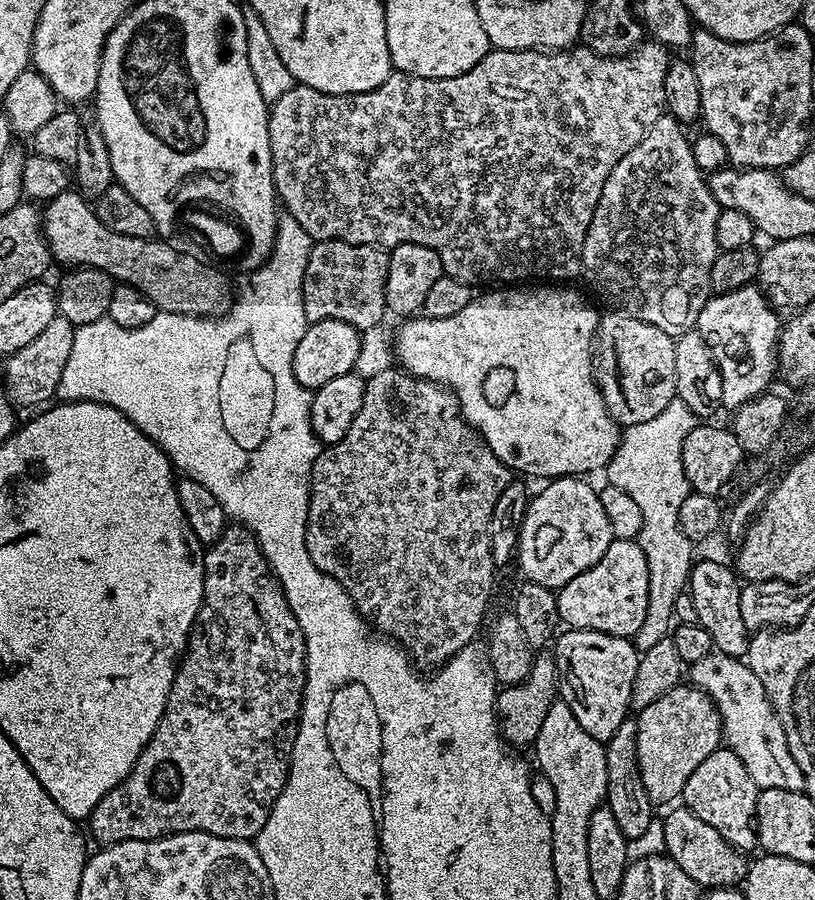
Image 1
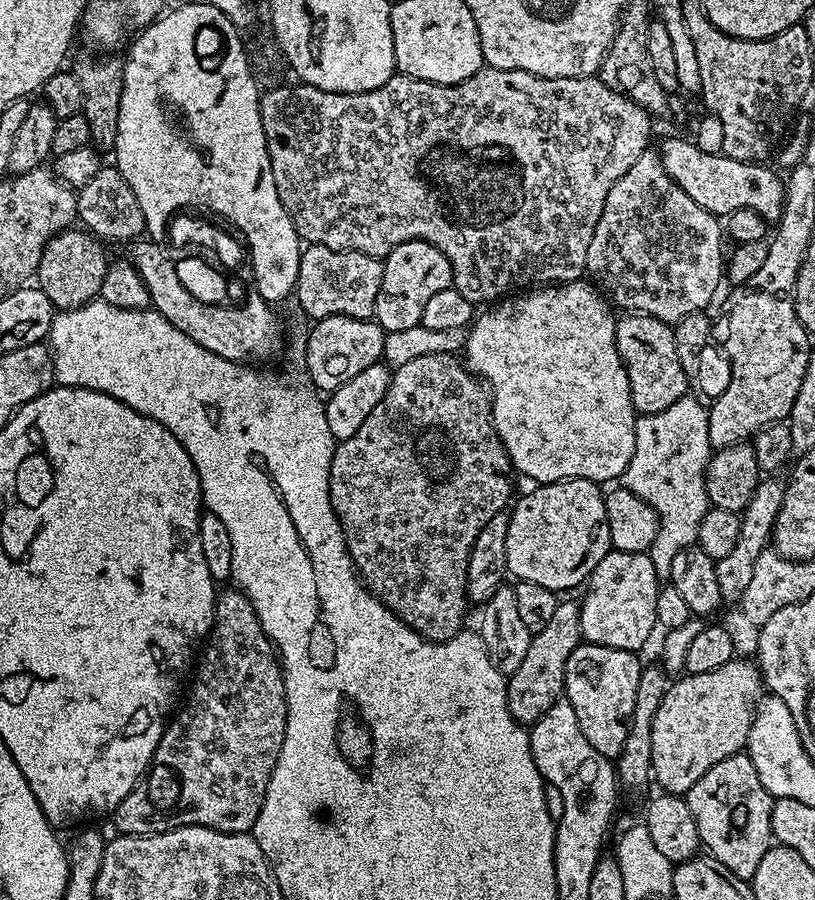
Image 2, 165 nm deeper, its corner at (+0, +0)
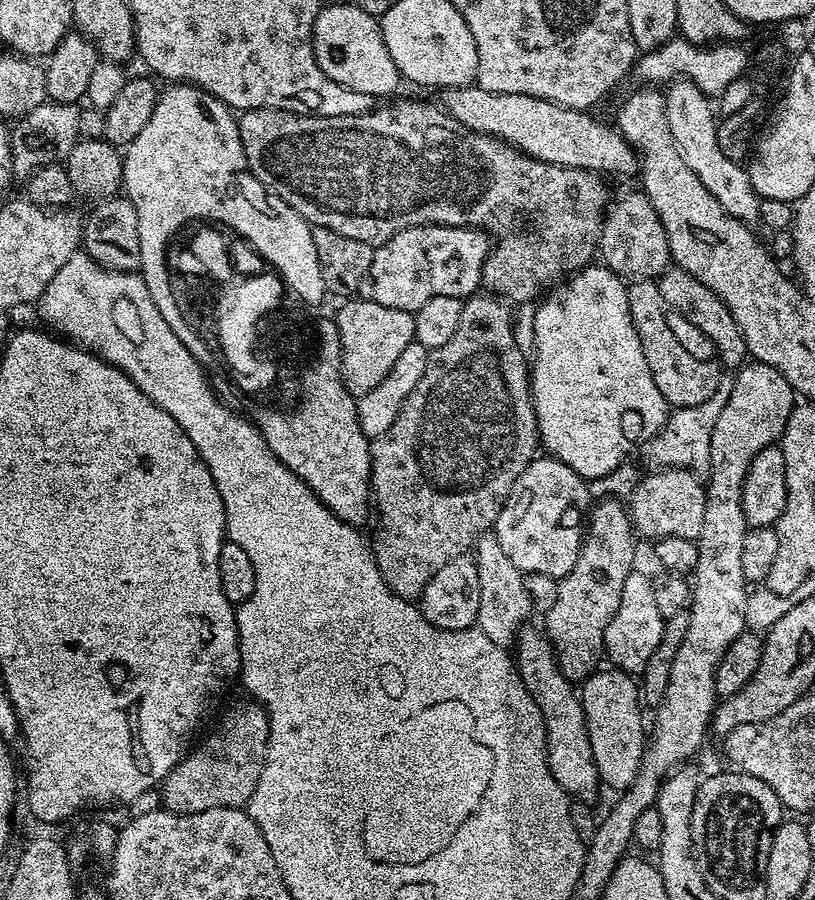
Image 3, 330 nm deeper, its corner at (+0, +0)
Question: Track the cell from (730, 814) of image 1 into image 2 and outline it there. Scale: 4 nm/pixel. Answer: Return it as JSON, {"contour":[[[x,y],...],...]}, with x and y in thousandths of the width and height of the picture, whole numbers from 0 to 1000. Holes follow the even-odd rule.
{"contour":[[[904,838],[881,847],[881,851],[871,851],[871,856],[866,856],[866,860],[861,860],[861,864],[856,864],[856,869],[852,869],[849,877],[843,880],[842,890],[855,916],[863,946],[869,946],[867,950],[904,979],[921,979],[930,967],[930,958],[935,958],[935,953],[950,938],[950,886],[935,873],[921,842],[915,838]]]}

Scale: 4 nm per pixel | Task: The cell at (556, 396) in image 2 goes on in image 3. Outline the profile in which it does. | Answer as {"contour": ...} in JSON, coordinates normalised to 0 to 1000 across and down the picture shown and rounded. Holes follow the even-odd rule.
{"contour":[[[740,296],[713,298],[710,302],[696,308],[686,318],[679,319],[658,338],[658,348],[650,352],[653,360],[653,382],[658,386],[658,397],[650,400],[652,441],[655,460],[659,467],[661,492],[669,498],[671,506],[680,511],[687,511],[699,522],[704,522],[717,534],[733,533],[758,517],[767,514],[775,501],[784,499],[791,490],[807,482],[820,466],[822,450],[812,442],[807,429],[802,429],[802,420],[798,416],[798,407],[793,407],[793,393],[788,393],[788,380],[783,376],[783,367],[778,367],[778,358],[773,349],[773,336],[767,312]]]}

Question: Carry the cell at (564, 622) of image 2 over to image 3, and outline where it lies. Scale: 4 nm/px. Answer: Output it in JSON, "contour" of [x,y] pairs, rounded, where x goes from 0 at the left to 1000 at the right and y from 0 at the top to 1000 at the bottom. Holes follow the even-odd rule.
{"contour":[[[741,553],[733,560],[736,561],[725,566],[719,578],[719,594],[709,624],[704,624],[699,638],[686,641],[682,668],[674,673],[672,686],[665,692],[679,724],[685,727],[686,737],[694,740],[698,748],[709,746],[712,738],[724,737],[726,729],[737,728],[741,701],[758,678],[763,651],[778,633],[775,626],[780,622],[780,609],[775,606],[778,588],[769,563],[756,553]]]}

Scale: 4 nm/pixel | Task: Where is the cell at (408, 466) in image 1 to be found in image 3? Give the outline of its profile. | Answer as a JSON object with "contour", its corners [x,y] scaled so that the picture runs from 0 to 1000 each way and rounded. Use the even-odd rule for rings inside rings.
{"contour":[[[580,327],[573,330],[574,343],[567,349],[567,358],[562,358],[562,367],[557,367],[552,379],[546,383],[526,390],[523,411],[518,416],[513,429],[508,429],[508,433],[498,442],[483,473],[479,473],[479,478],[474,478],[474,482],[460,486],[454,493],[456,504],[454,556],[459,561],[460,572],[461,569],[466,572],[466,588],[463,589],[461,597],[455,597],[454,600],[456,621],[460,622],[474,651],[479,651],[479,656],[496,667],[509,668],[519,660],[528,642],[533,642],[533,638],[537,638],[537,633],[542,633],[542,629],[547,629],[547,624],[552,624],[552,620],[571,617],[583,606],[588,596],[594,594],[607,583],[631,536],[636,536],[643,519],[656,510],[655,500],[661,494],[661,480],[652,441],[650,411],[645,396],[643,400],[643,393],[638,389],[628,364],[625,339],[602,327],[593,328]]]}

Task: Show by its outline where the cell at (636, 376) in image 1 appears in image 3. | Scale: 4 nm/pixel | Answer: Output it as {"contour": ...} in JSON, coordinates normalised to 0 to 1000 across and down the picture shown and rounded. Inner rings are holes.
{"contour":[[[777,310],[769,317],[769,322],[778,367],[783,367],[783,376],[788,380],[788,393],[793,393],[793,407],[798,407],[802,429],[807,429],[812,442],[829,453],[856,451],[859,447],[865,447],[876,438],[882,427],[885,406],[872,399],[858,400],[829,374],[828,367],[820,361],[821,348],[817,346],[809,314],[804,310]]]}

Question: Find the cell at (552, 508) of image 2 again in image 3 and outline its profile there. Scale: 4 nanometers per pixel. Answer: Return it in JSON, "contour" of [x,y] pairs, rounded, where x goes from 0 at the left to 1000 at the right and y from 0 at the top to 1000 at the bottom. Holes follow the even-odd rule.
{"contour":[[[658,509],[643,519],[636,536],[631,536],[611,571],[606,590],[611,602],[616,602],[616,611],[621,611],[621,620],[626,620],[626,624],[631,624],[631,629],[636,629],[638,636],[644,638],[654,636],[658,640],[686,642],[699,638],[699,633],[704,633],[704,624],[709,624],[714,603],[714,583],[719,578],[724,552],[719,534],[704,522],[699,522],[699,518],[694,518],[687,511],[666,510]]]}

